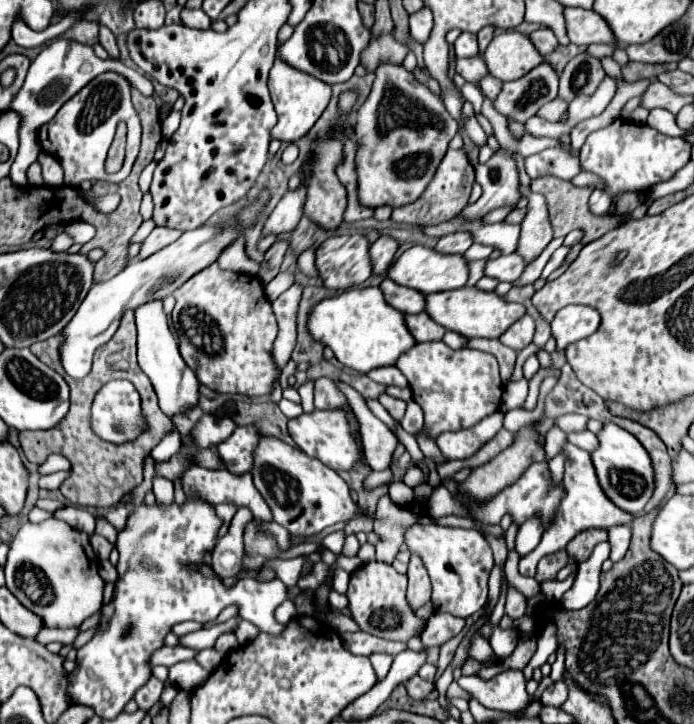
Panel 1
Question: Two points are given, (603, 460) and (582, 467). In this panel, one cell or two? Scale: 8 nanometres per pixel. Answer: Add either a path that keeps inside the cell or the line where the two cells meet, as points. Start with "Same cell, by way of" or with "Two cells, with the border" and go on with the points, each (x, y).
Two cells, with the border (591, 453), (598, 480), (601, 482), (602, 490), (604, 490), (606, 496), (618, 508), (623, 508), (626, 512), (634, 515)

